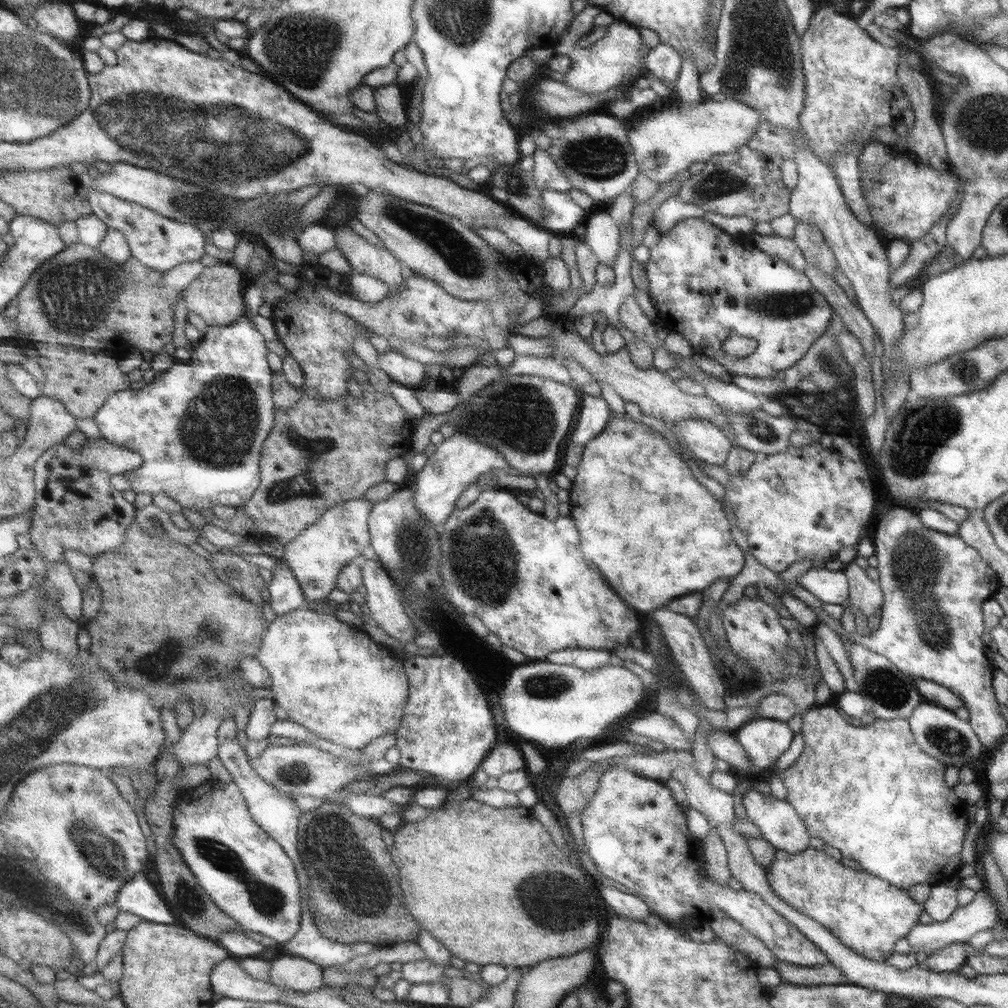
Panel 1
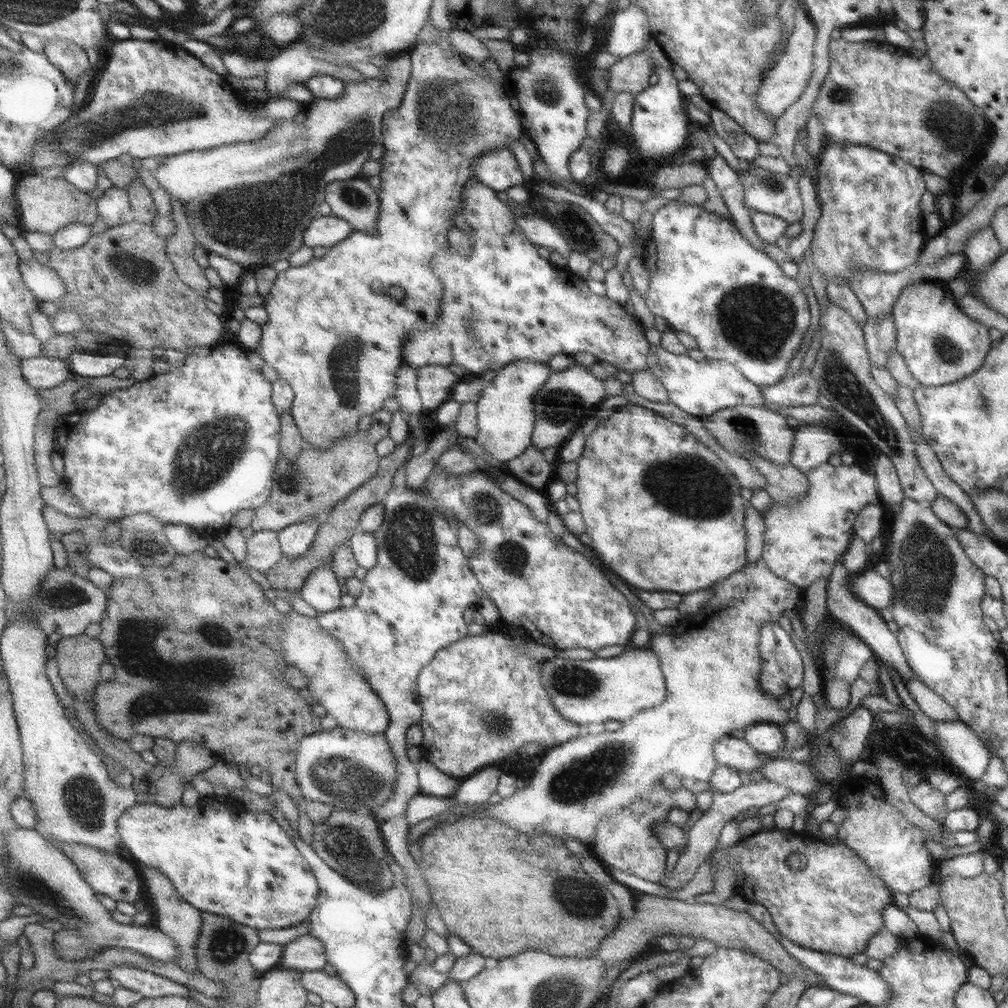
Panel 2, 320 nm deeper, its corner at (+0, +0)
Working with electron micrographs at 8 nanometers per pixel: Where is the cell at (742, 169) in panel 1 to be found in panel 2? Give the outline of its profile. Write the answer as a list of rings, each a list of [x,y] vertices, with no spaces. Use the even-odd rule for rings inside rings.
[[[758,166],[736,173],[744,188],[744,202],[752,212],[773,214],[786,222],[801,222],[803,201],[797,180],[790,174],[774,174]]]

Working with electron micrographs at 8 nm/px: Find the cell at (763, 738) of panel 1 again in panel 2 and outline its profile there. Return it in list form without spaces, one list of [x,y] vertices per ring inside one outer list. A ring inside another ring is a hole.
[[[758,723],[749,726],[740,735],[751,748],[761,754],[773,756],[786,748],[786,738],[781,727],[776,724]]]

